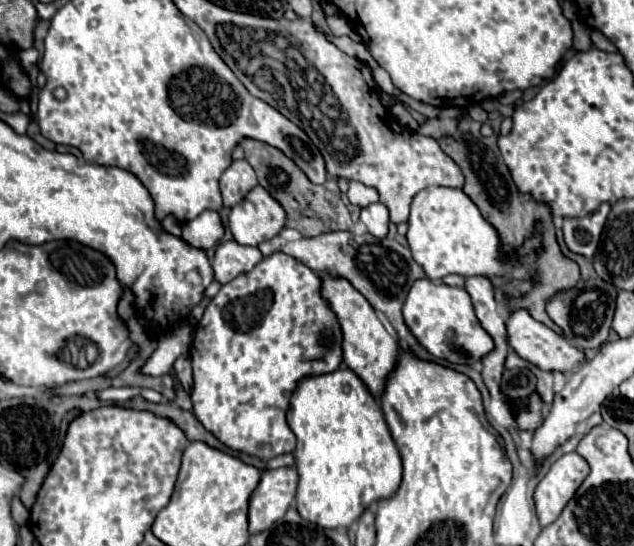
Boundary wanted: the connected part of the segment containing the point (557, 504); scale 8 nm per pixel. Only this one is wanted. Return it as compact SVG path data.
M566 453L552 463L550 471L534 489L534 503L540 527L546 527L558 519L558 515L588 473L590 467L578 453Z

